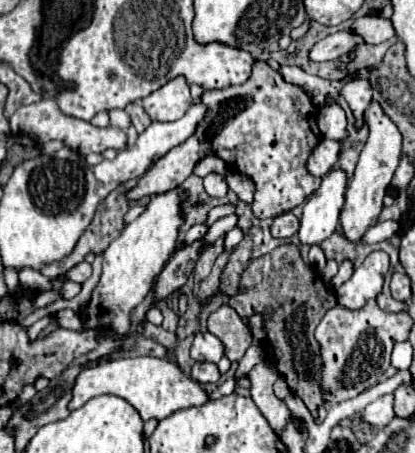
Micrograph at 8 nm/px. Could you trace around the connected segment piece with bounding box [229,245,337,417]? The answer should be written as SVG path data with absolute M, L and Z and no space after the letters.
M281 245L277 247L273 253L263 255L259 259L251 259L249 267L243 271L241 275L241 283L239 283L239 291L229 297L229 305L243 317L243 321L247 321L253 313L263 313L265 317L265 329L267 329L267 349L273 357L273 363L277 367L277 371L281 375L285 375L285 381L289 385L291 391L295 391L303 403L307 405L307 409L311 411L313 417L317 417L317 407L323 405L321 399L321 387L319 387L319 343L313 337L315 325L323 319L323 315L337 305L335 295L327 289L327 285L323 283L323 279L301 259L297 245Z

